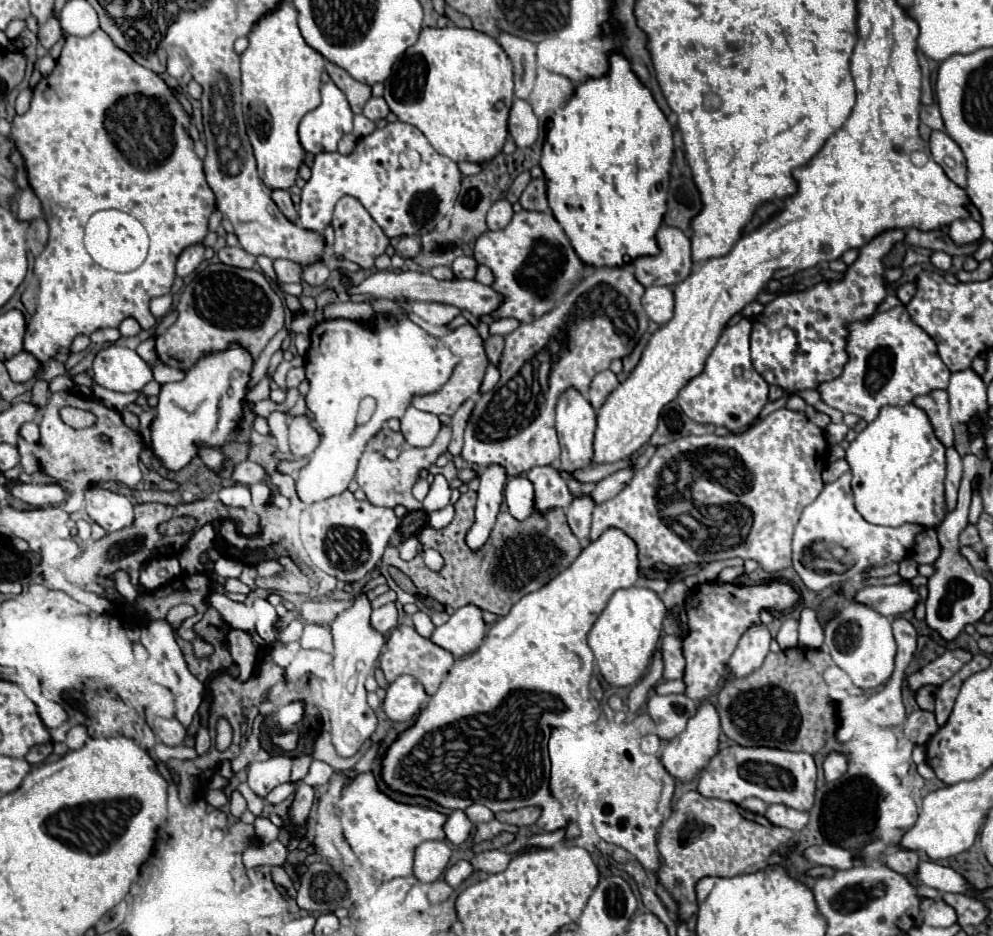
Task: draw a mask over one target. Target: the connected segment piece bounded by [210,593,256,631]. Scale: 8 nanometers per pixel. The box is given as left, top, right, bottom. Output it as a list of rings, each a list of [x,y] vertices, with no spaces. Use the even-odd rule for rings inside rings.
[[[212,593],[210,595],[210,607],[220,611],[224,615],[224,621],[232,629],[244,629],[244,631],[254,631],[256,625],[256,613],[252,607],[246,603],[234,603],[226,595]]]

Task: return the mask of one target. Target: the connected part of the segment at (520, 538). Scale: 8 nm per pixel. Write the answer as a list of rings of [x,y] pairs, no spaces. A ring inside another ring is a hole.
[[[474,491],[462,493],[456,503],[456,515],[448,527],[440,531],[426,527],[420,533],[420,543],[424,545],[424,549],[436,549],[444,557],[446,565],[442,571],[432,573],[424,565],[420,555],[416,555],[412,561],[402,561],[394,547],[386,549],[382,557],[384,565],[398,567],[414,581],[420,595],[432,597],[442,605],[450,605],[458,609],[464,607],[466,603],[474,603],[482,611],[506,615],[516,601],[520,601],[524,595],[538,591],[548,581],[552,581],[582,551],[580,541],[572,535],[566,523],[564,511],[552,509],[546,513],[546,517],[536,513],[524,521],[516,521],[510,513],[500,513],[488,543],[480,551],[472,553],[466,547],[464,537],[470,525],[474,523],[474,505],[476,505],[476,493]]]

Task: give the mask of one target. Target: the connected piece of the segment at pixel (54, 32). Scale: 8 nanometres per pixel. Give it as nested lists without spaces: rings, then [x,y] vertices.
[[[50,17],[40,29],[38,29],[38,37],[40,37],[40,43],[50,49],[60,37],[62,37],[62,29],[60,29],[60,21],[56,17]]]

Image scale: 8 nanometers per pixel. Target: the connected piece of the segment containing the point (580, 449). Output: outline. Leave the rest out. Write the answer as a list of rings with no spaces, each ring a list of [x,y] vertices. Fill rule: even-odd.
[[[574,387],[566,389],[556,403],[556,431],[558,431],[558,439],[560,439],[560,447],[562,447],[560,469],[572,473],[574,469],[588,467],[592,463],[594,429],[596,429],[596,411],[594,411],[594,407],[586,401],[586,397],[578,389],[574,389]]]

